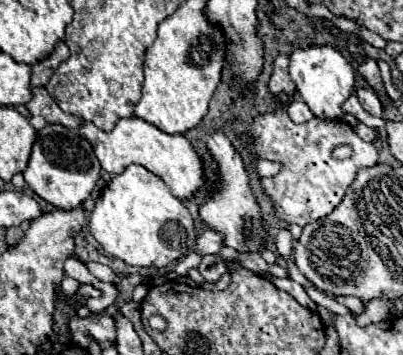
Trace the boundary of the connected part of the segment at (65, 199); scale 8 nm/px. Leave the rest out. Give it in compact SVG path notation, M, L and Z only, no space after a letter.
M47 124L43 130L37 132L29 166L23 172L23 176L27 186L45 202L61 210L75 210L93 192L99 180L99 172L101 172L101 166L93 154L91 144L85 138L81 138L77 130L59 126L59 124Z

